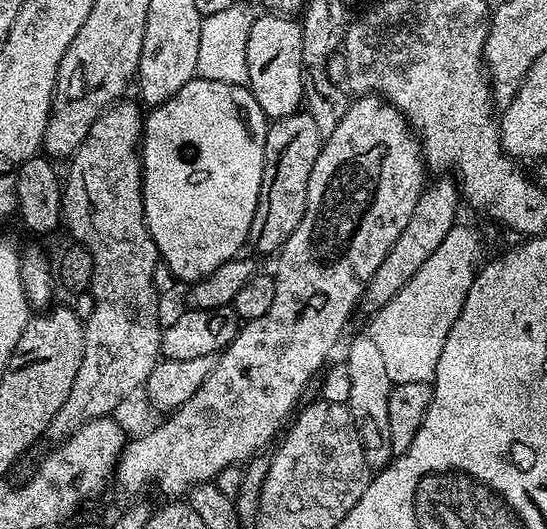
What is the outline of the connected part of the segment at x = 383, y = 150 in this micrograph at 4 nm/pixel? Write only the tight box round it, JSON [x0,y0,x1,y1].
[117,94,425,500]

